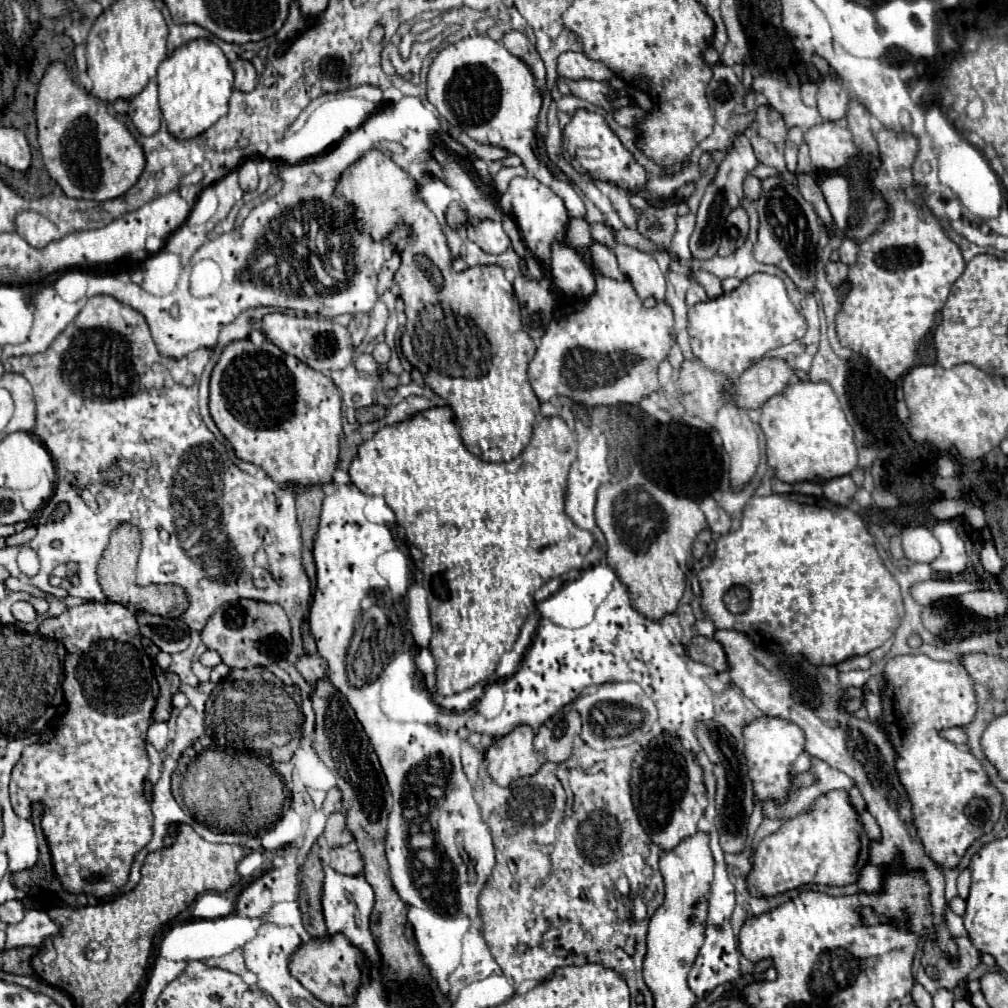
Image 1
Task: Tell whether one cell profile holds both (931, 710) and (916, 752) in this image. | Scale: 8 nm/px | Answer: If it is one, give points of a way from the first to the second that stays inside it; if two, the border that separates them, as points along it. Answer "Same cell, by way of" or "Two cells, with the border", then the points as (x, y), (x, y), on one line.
Same cell, by way of (917, 734)

